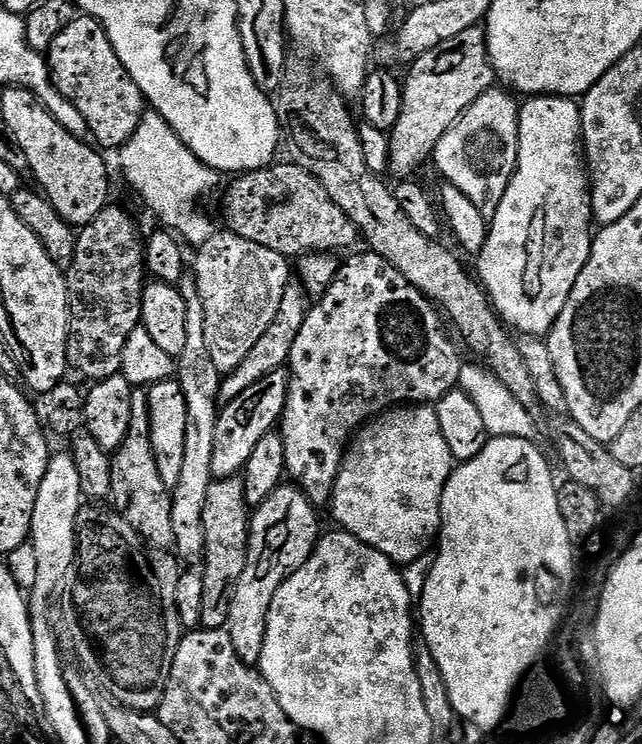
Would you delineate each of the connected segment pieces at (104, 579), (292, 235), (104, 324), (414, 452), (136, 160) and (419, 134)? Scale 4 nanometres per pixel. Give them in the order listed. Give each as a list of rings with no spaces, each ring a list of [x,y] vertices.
[[[84,506],[78,514],[76,539],[80,585],[76,588],[76,608],[105,678],[117,688],[115,699],[125,708],[148,714],[159,709],[174,666],[174,654],[186,631],[178,614],[178,578],[182,564],[171,551],[145,544],[138,530],[134,530],[124,516],[111,507],[104,507],[108,506]]]
[[[273,162],[266,168],[259,168],[253,172],[245,172],[235,177],[228,188],[228,224],[231,231],[244,238],[258,242],[262,246],[270,246],[275,252],[281,252],[289,258],[299,258],[309,251],[335,251],[336,248],[348,248],[358,240],[356,224],[330,198],[326,186],[303,163],[280,164]]]
[[[116,202],[109,203],[99,214],[79,229],[72,263],[67,265],[68,278],[68,363],[80,367],[88,382],[105,380],[121,375],[122,350],[126,350],[126,338],[141,327],[142,302],[146,287],[146,244],[140,240],[140,228],[136,220]]]
[[[412,402],[407,406],[390,408],[369,420],[349,443],[340,464],[340,473],[336,475],[336,485],[332,488],[332,516],[343,531],[374,546],[396,565],[414,562],[437,543],[442,494],[453,467],[450,446],[442,436],[435,407],[424,402]]]
[[[154,110],[145,111],[142,122],[138,122],[138,130],[134,130],[125,144],[119,145],[118,152],[120,164],[133,186],[140,191],[145,206],[157,212],[164,219],[161,221],[175,230],[185,245],[199,246],[212,237],[214,225],[200,209],[200,199],[215,190],[217,173],[184,145],[166,118]]]
[[[477,26],[438,42],[434,50],[411,61],[408,77],[402,80],[402,114],[388,133],[390,142],[390,172],[396,178],[412,178],[417,174],[416,167],[433,157],[442,134],[450,130],[454,122],[482,94],[493,91],[498,77],[488,56],[488,34]]]

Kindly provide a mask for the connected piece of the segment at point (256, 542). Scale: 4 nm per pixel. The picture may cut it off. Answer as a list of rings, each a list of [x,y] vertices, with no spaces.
[[[284,482],[251,513],[246,570],[242,578],[238,578],[238,590],[234,590],[234,602],[230,602],[226,625],[230,638],[234,638],[234,650],[238,650],[242,662],[259,665],[262,648],[266,646],[268,611],[274,602],[274,594],[278,594],[278,586],[282,586],[290,574],[308,561],[322,535],[316,512],[317,505],[312,503],[303,488]]]

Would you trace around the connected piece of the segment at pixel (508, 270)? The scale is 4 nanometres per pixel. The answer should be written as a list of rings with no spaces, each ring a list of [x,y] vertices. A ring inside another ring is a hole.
[[[530,96],[520,104],[520,149],[516,173],[502,194],[502,202],[491,213],[488,237],[481,246],[481,283],[488,299],[492,301],[500,318],[509,327],[519,329],[519,333],[530,336],[547,337],[552,331],[582,266],[590,258],[594,239],[592,219],[592,190],[590,177],[582,155],[582,122],[580,105],[575,99],[566,96]]]

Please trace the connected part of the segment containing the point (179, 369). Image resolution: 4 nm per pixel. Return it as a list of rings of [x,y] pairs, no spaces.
[[[185,273],[179,281],[180,293],[186,301],[186,343],[182,354],[176,358],[176,379],[186,394],[187,432],[186,455],[182,462],[181,477],[172,489],[171,514],[173,515],[174,550],[182,560],[197,559],[205,548],[205,527],[202,526],[202,513],[205,510],[206,491],[214,479],[213,450],[216,422],[219,416],[219,396],[223,373],[211,357],[210,346],[206,341],[206,314],[202,298],[197,290],[195,273]]]

